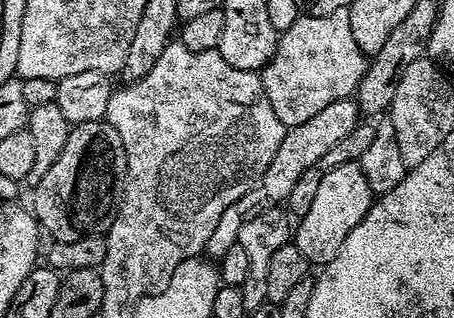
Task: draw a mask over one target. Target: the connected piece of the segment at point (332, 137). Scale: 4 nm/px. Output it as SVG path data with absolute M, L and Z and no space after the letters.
M348 98L332 101L332 105L320 109L320 113L316 113L316 117L311 117L309 121L304 121L304 125L289 128L284 141L280 141L280 149L276 149L276 157L272 157L272 165L268 165L262 182L244 197L240 197L240 201L224 209L216 229L212 229L212 237L206 242L205 254L214 261L221 259L222 255L228 253L228 249L232 249L232 245L238 241L240 229L246 222L264 209L285 204L296 181L304 177L305 171L312 169L312 165L316 165L316 161L320 161L320 157L328 153L328 149L340 145L340 141L344 141L344 137L348 137L348 133L352 133L352 129L357 127L359 122L360 112L357 102L353 98Z

